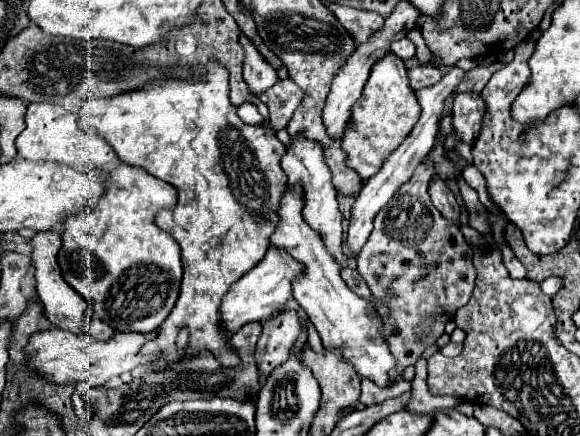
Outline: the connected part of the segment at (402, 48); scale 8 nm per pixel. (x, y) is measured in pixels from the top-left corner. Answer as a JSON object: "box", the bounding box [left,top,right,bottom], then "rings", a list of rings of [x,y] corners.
{"box":[391,38,415,60],"rings":[[[403,38],[391,44],[391,52],[395,52],[401,60],[411,60],[415,58],[415,44],[409,38]]]}

